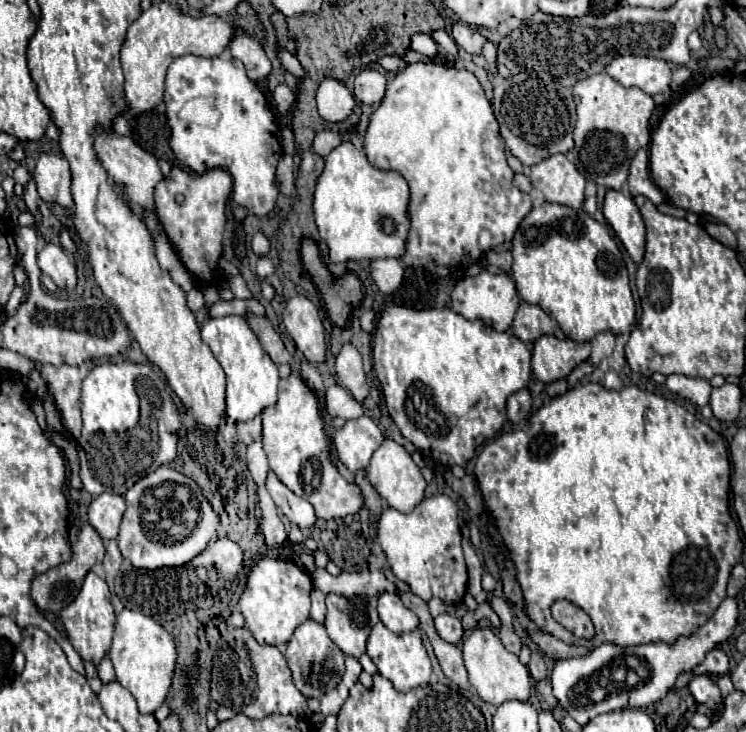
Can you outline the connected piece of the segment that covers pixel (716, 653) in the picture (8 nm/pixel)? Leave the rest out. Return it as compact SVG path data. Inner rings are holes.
M710 650L706 654L706 658L692 670L694 674L716 674L716 676L722 676L722 674L728 674L730 672L730 662L728 662L728 656L722 652L722 650Z

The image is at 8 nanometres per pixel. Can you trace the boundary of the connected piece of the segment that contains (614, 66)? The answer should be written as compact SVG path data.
M618 56L608 66L606 72L626 88L640 88L642 92L654 96L664 94L670 88L672 70L668 62L648 56Z

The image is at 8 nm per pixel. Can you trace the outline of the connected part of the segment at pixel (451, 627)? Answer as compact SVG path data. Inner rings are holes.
M440 614L434 618L434 628L438 632L438 636L450 644L458 644L464 636L464 630L462 630L462 624L460 624L460 618L456 616L450 616L450 614Z

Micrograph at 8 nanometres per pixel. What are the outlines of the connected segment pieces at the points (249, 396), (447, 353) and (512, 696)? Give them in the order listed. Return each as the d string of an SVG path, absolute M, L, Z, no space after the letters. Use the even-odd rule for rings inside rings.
M242 316L210 318L202 324L202 340L210 346L212 354L218 358L226 372L226 408L234 422L246 422L258 416L266 406L276 402L276 386L280 382L278 366L262 350L256 334Z
M390 304L374 334L374 370L380 380L388 412L398 430L420 452L432 456L442 466L464 466L476 448L498 436L506 420L506 400L510 394L526 388L530 380L530 350L512 332L496 332L484 322L470 322L450 308L412 310Z
M476 628L464 638L464 664L470 676L470 684L474 686L476 694L494 706L500 706L510 700L520 700L526 702L532 692L532 678L528 668L518 660L516 654L510 654L500 638L490 630L490 628Z

